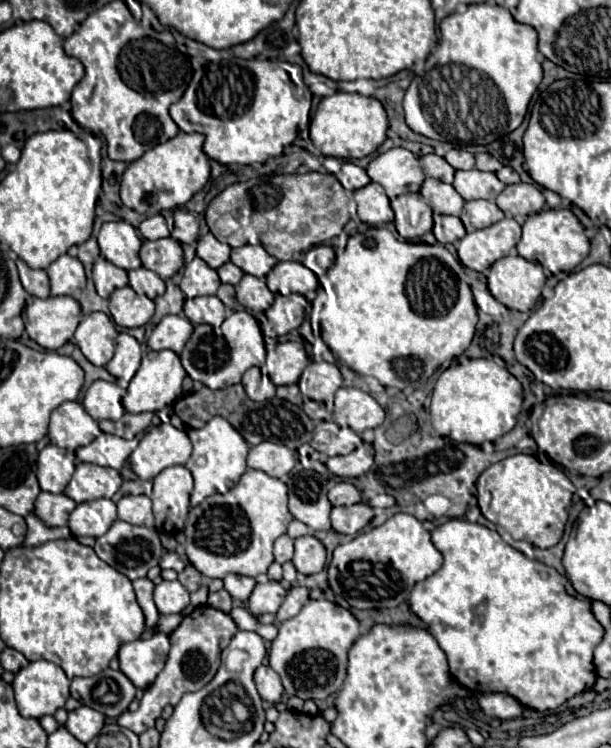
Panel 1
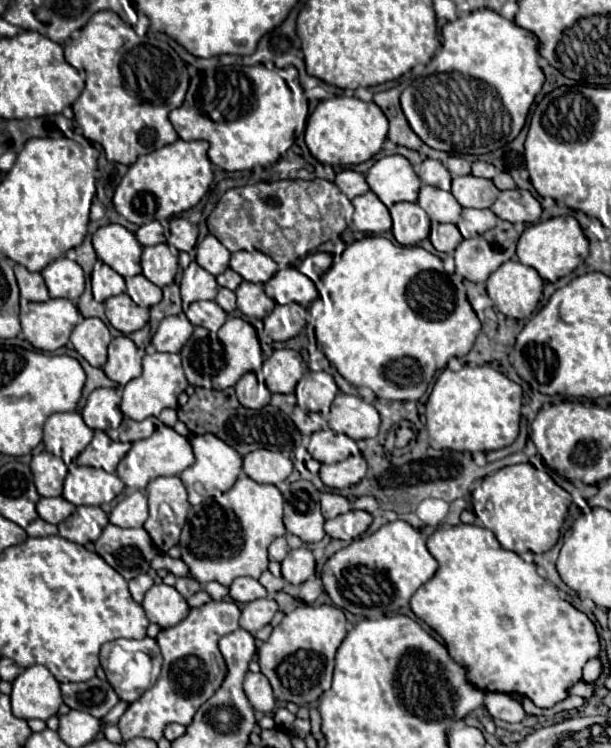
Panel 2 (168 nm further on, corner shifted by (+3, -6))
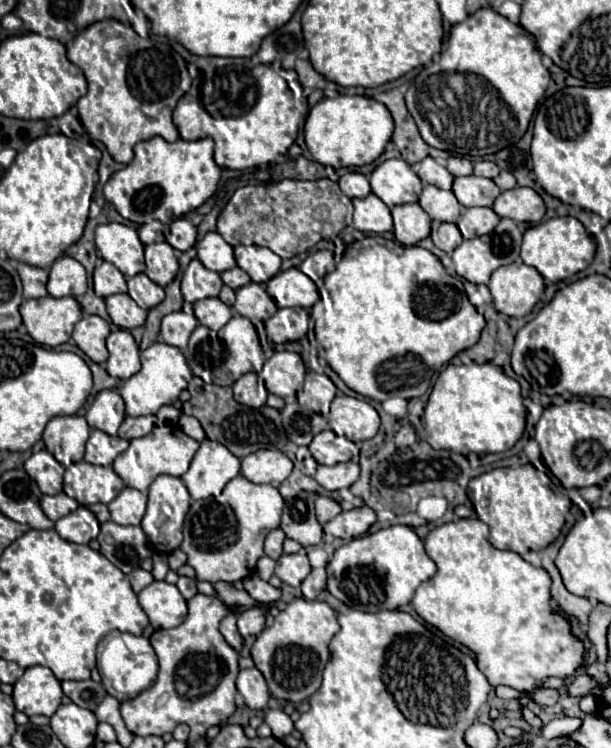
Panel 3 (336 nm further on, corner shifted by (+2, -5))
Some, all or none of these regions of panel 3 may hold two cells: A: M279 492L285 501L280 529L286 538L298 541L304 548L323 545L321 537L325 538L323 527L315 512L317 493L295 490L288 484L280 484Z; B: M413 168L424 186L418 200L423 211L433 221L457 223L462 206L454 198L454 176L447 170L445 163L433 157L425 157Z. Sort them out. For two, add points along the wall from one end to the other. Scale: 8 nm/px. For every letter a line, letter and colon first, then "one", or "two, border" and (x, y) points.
A: one
B: two, border (423, 185), (429, 184), (451, 190)

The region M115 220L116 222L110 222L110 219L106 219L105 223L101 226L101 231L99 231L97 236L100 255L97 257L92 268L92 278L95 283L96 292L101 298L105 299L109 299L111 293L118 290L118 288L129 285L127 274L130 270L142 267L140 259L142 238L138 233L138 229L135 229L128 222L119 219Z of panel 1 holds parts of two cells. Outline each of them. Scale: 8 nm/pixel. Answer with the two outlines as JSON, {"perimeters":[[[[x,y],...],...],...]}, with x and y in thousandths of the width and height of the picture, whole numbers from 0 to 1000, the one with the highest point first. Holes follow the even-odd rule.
{"perimeters":[[[[173,293],[159,316],[164,341],[188,353],[193,358],[211,364],[232,357],[229,332],[231,314],[209,297]]],[[[169,341],[159,344],[151,361],[154,382],[165,398],[178,400],[185,389],[211,381],[209,364],[173,348]]]]}

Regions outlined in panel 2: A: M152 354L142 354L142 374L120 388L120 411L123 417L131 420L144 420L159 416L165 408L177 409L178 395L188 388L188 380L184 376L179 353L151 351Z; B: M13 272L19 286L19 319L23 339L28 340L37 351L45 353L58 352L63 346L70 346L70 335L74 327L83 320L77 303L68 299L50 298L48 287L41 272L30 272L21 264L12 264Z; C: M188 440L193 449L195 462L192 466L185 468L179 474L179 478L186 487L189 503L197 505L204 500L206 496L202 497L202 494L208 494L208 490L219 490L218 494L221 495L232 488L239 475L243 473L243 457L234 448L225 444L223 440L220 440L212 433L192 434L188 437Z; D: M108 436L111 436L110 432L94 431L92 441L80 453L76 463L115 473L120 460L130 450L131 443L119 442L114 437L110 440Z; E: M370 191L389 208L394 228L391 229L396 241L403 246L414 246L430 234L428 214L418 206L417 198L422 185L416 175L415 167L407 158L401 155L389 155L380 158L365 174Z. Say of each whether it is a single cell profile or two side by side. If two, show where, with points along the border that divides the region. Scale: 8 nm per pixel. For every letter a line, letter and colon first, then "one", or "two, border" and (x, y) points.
A: one
B: two, border (49, 298), (44, 301), (20, 299)
C: one
D: one
E: two, border (416, 203), (412, 201), (397, 201), (390, 208)

